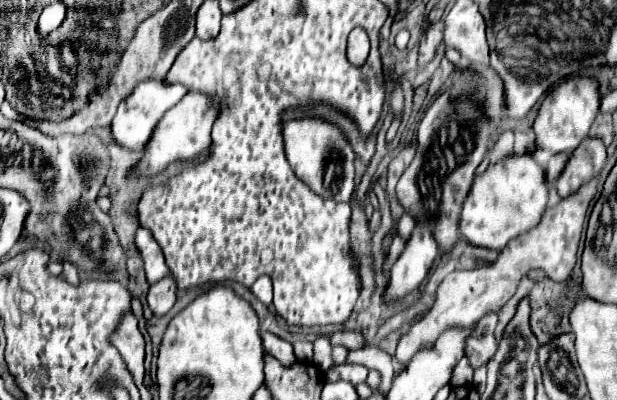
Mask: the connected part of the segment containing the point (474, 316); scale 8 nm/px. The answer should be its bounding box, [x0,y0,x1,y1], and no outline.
[396,177,598,367]

